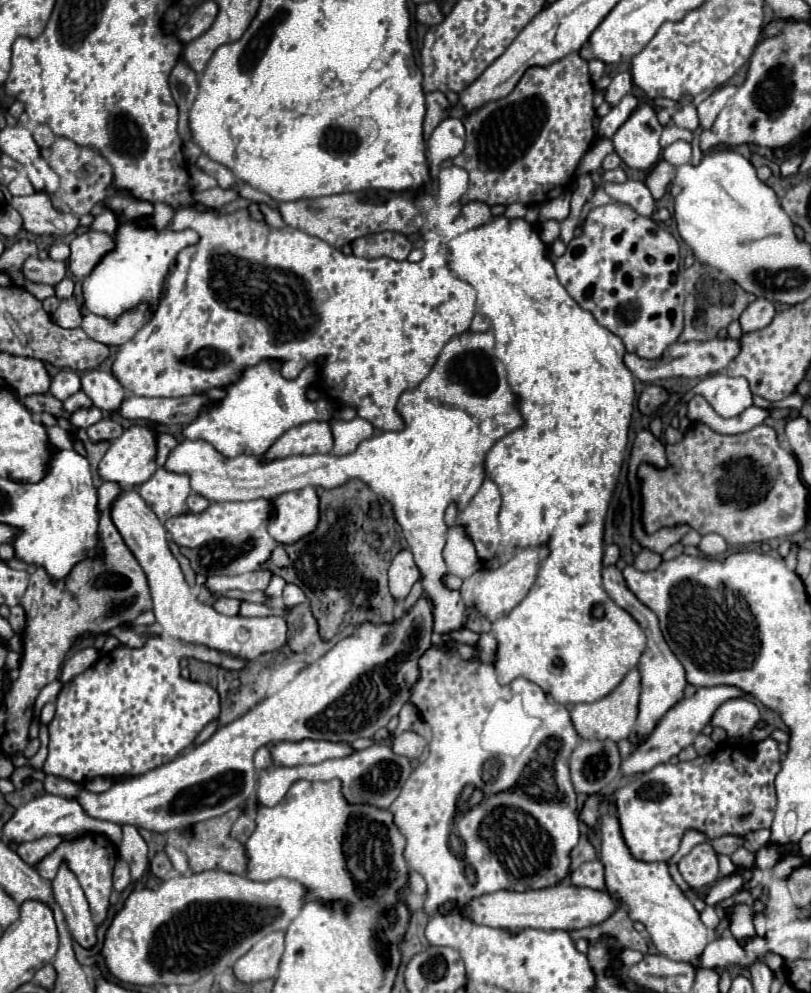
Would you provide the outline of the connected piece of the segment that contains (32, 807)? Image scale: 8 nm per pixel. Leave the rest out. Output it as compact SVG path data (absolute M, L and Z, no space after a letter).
M43 795L43 797L35 797L33 801L25 803L23 807L19 807L15 811L15 815L11 817L11 821L3 827L3 843L15 841L15 843L25 843L25 841L33 841L45 835L67 835L67 833L75 833L75 831L85 831L85 833L101 833L105 837L111 839L111 843L115 847L119 847L122 840L122 829L119 825L95 819L90 817L83 811L81 803L77 797L59 797L59 795Z

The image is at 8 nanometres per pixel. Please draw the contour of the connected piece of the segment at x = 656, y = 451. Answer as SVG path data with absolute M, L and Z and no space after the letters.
M639 431L637 437L635 437L631 457L629 457L631 477L637 475L637 469L639 469L641 463L649 463L649 465L653 465L657 469L669 467L669 461L665 457L665 447L649 431Z

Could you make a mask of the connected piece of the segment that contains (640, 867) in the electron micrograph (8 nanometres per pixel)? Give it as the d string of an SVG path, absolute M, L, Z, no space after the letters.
M609 805L607 813L601 819L601 861L605 865L605 887L607 891L627 907L631 921L641 921L657 947L657 951L673 961L697 963L699 953L709 943L709 931L701 923L699 913L685 893L669 877L667 863L645 863L635 861L621 837L619 821L613 807Z

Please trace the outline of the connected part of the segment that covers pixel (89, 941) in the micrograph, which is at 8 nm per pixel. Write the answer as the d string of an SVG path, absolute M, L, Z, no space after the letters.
M61 863L55 879L51 881L55 901L59 903L69 931L75 941L79 941L83 947L95 945L95 923L89 913L89 903L85 899L85 893L67 863Z

